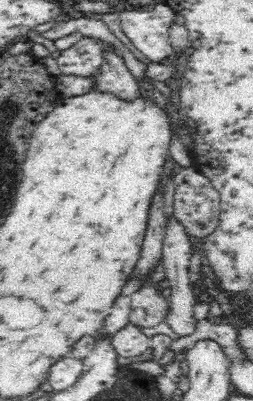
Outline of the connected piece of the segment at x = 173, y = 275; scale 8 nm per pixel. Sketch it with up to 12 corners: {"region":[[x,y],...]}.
{"region":[[166,221],[161,263],[170,315],[179,335],[192,335],[197,298],[188,278],[193,239]]}

